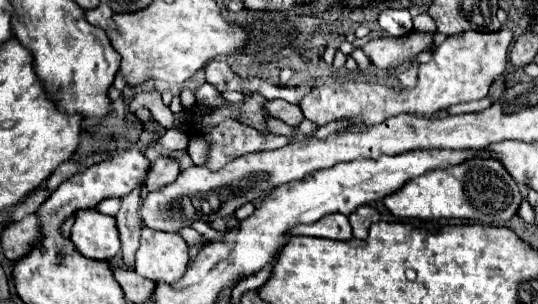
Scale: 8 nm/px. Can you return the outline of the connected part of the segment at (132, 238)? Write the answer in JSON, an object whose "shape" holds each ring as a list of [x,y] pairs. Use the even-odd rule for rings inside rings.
{"shape":[[[140,190],[122,198],[122,208],[116,214],[116,226],[122,242],[122,258],[128,268],[134,268],[134,254],[140,244],[140,232],[144,228],[140,220]]]}

